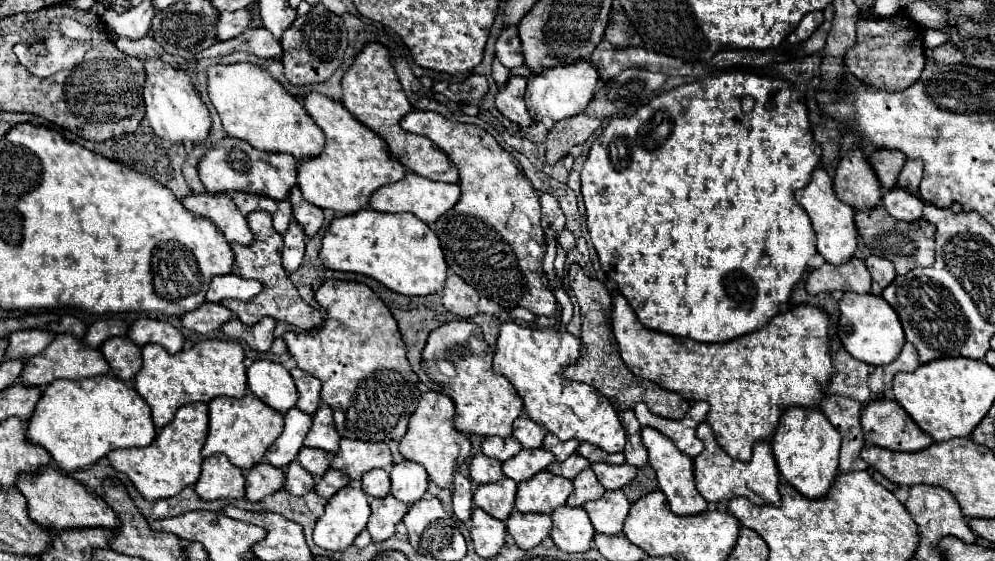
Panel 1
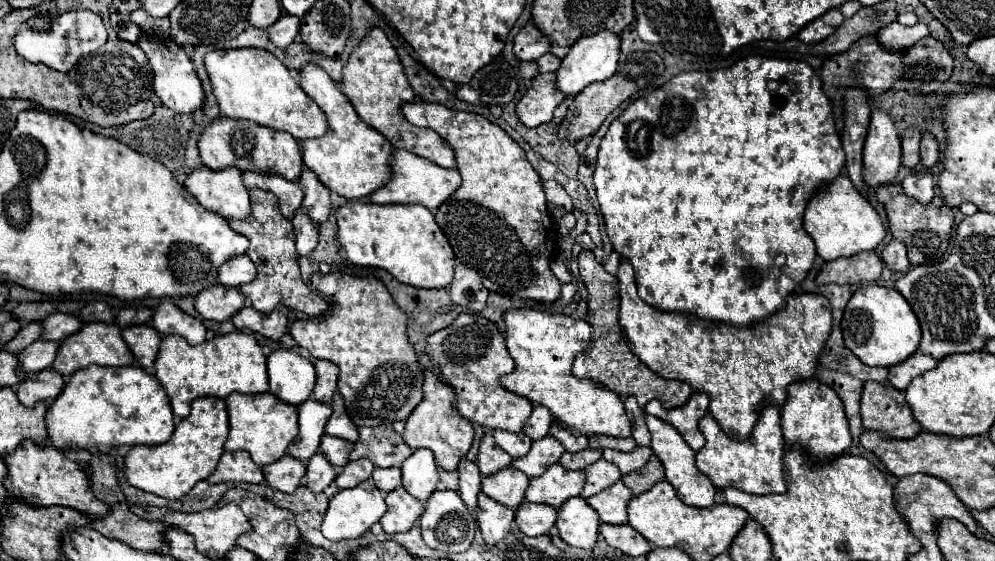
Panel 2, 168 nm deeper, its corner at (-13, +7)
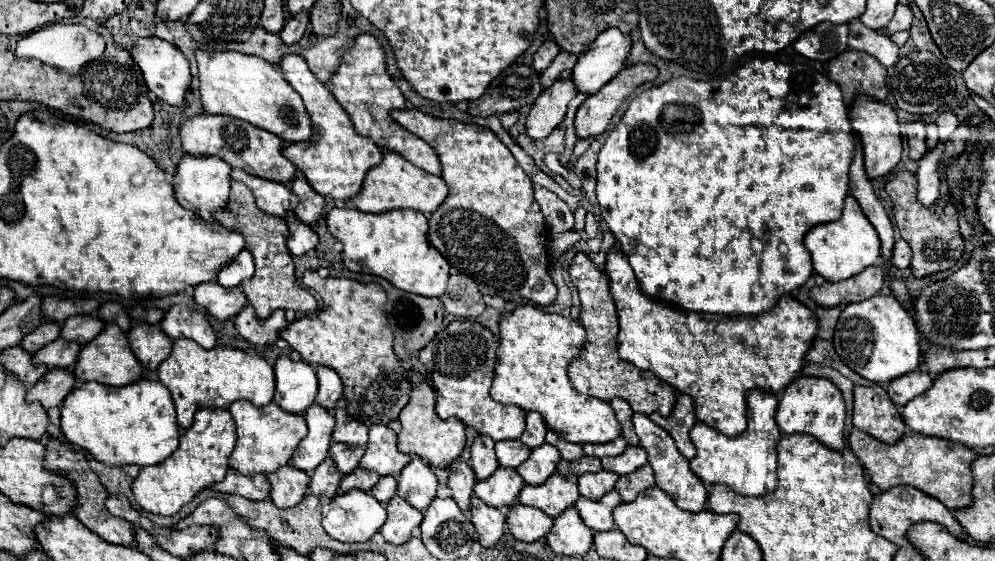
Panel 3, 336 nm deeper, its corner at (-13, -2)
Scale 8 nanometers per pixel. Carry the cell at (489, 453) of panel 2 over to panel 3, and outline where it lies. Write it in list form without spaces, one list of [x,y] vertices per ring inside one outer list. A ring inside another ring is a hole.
[[[478,436],[474,440],[470,466],[472,466],[478,480],[490,478],[496,472],[496,468],[500,466],[496,456],[494,456],[494,442],[488,436]]]

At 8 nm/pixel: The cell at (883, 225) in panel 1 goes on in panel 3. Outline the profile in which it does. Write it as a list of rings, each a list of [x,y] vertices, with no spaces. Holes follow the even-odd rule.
[[[908,170],[900,174],[892,174],[886,182],[886,192],[894,204],[894,220],[900,230],[900,236],[910,244],[912,248],[912,264],[910,270],[916,278],[922,278],[926,274],[934,274],[940,270],[948,270],[964,252],[962,234],[958,228],[958,214],[952,204],[948,204],[946,212],[942,216],[934,214],[934,208],[924,208],[916,200],[916,176]]]

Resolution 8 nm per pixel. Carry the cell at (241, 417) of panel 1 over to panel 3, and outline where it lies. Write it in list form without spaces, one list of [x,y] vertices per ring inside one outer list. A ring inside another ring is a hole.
[[[236,400],[230,408],[230,414],[236,422],[236,446],[230,454],[230,466],[236,468],[242,474],[270,474],[278,468],[286,466],[292,458],[296,446],[306,436],[306,422],[302,414],[290,414],[278,408],[274,402],[270,402],[264,408],[252,406],[248,400]]]

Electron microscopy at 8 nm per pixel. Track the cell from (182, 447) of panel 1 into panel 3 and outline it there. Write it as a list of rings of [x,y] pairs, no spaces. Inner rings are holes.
[[[200,408],[194,414],[194,424],[180,436],[180,446],[172,456],[154,466],[140,468],[138,478],[132,482],[132,492],[136,502],[162,516],[176,514],[184,504],[188,504],[200,490],[218,482],[226,476],[228,456],[236,444],[236,426],[228,410],[224,408]]]

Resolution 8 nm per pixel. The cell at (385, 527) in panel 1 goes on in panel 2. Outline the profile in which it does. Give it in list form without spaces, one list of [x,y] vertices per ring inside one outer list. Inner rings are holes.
[[[402,487],[386,495],[386,505],[388,505],[388,511],[380,519],[380,525],[386,533],[410,531],[414,521],[424,513],[424,505],[412,495],[408,495]]]

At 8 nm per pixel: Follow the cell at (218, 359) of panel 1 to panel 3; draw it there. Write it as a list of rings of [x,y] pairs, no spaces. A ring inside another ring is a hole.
[[[178,338],[174,342],[170,356],[158,368],[158,376],[172,394],[178,424],[182,428],[190,428],[198,408],[228,408],[240,398],[262,408],[270,404],[274,396],[274,370],[262,356],[248,356],[228,346],[206,350],[188,338]]]

